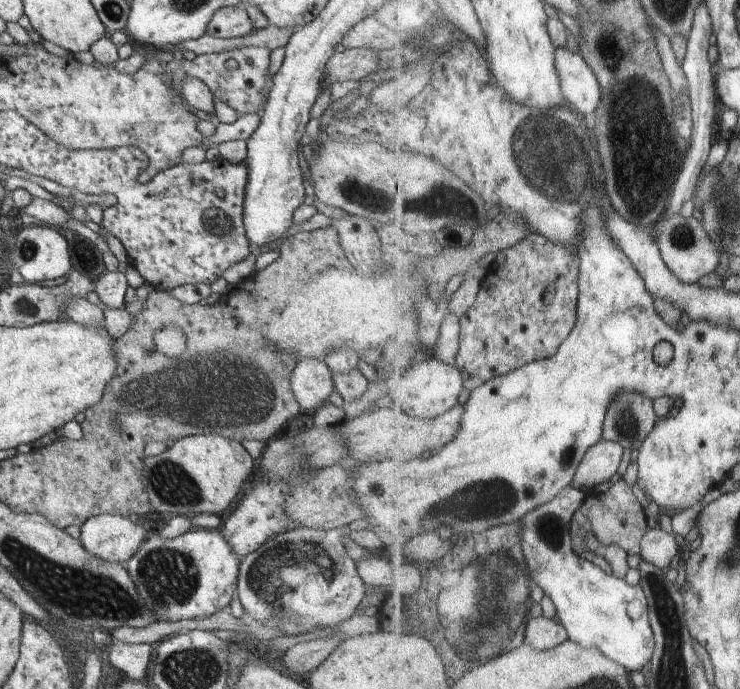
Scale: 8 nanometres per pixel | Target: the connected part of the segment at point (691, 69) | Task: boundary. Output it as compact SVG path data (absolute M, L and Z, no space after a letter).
M704 4L698 10L697 22L695 23L693 33L689 37L689 54L687 60L683 63L684 71L689 77L689 94L692 98L693 108L695 111L695 134L690 140L691 150L681 173L679 182L675 187L675 192L671 198L670 208L664 214L663 219L674 217L682 212L684 203L693 201L698 194L699 184L704 176L706 164L710 160L710 154L716 146L716 142L723 136L721 133L720 122L718 122L718 106L720 99L717 77L715 76L715 64L710 58L710 48L712 48L712 34L714 34L714 20L711 16L711 9L708 4Z

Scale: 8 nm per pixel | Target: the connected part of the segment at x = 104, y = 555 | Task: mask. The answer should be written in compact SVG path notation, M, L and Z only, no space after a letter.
M107 513L88 518L80 529L81 546L90 555L125 565L151 532L147 525L132 522L129 517Z

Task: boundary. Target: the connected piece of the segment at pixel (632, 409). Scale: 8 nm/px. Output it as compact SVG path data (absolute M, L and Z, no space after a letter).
M623 391L611 405L605 439L641 450L662 420L655 402L646 394Z

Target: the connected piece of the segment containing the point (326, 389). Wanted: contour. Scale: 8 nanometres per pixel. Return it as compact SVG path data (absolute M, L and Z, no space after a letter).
M306 358L298 362L290 378L291 390L300 408L317 411L325 403L328 404L331 394L335 391L333 374L324 361Z

